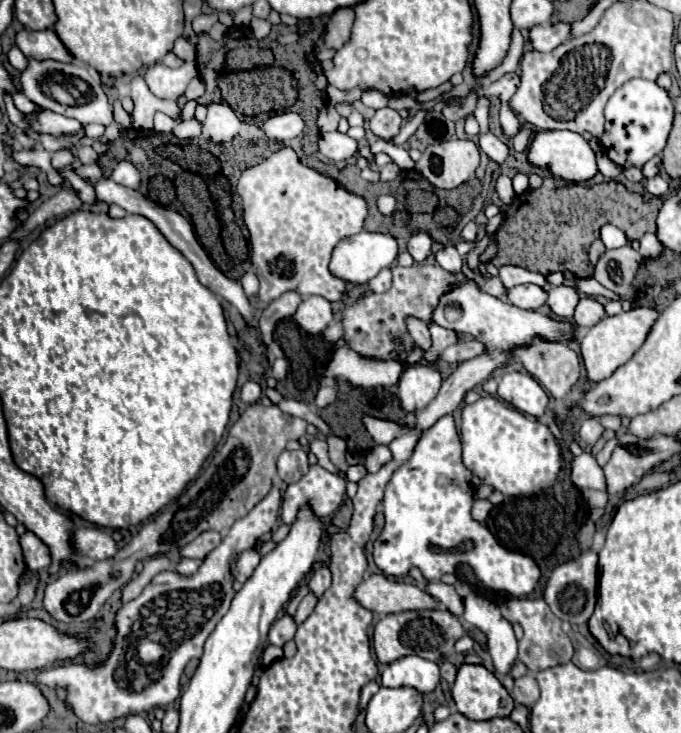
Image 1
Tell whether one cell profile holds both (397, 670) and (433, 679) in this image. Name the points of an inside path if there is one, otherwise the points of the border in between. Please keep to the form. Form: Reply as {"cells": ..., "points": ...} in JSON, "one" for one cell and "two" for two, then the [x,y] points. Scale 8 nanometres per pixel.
{"cells":"one","points":[[420,667]]}

